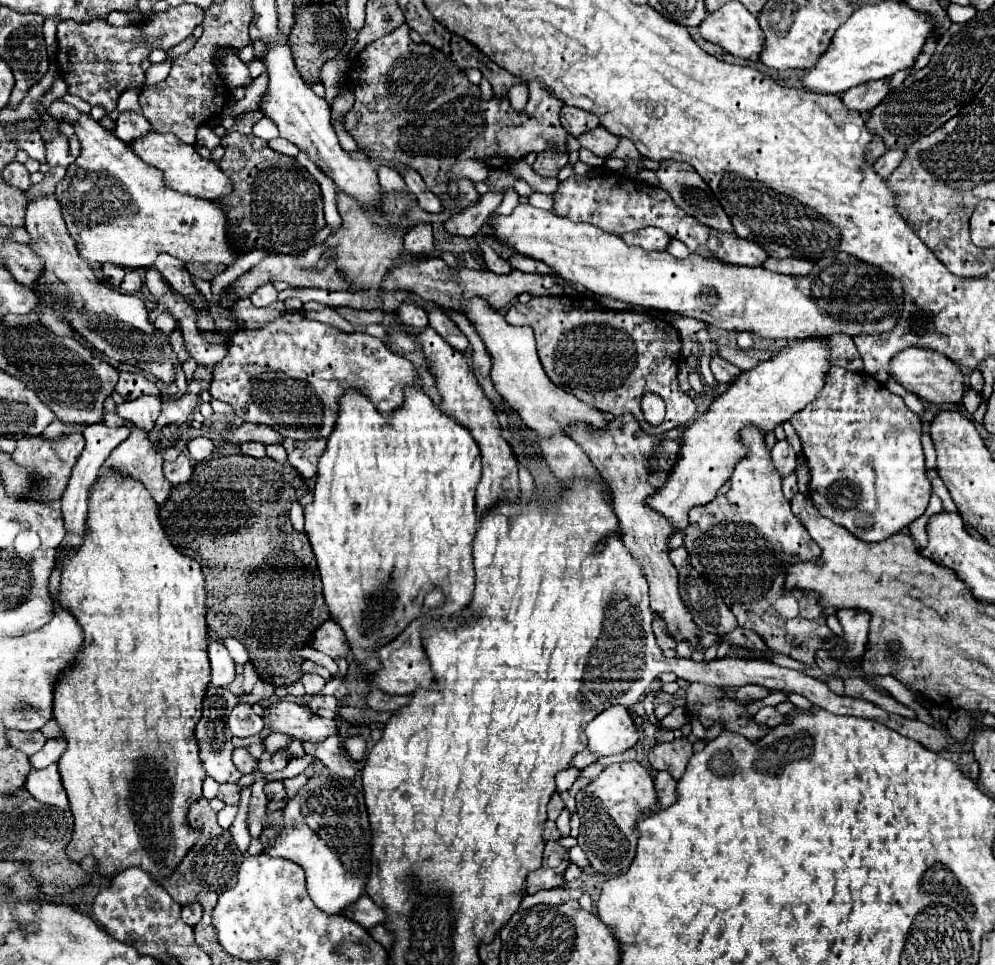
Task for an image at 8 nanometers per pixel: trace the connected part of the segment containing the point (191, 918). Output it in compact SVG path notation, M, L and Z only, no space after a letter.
M198 901L182 907L182 921L188 923L190 927L194 927L200 921L200 917L202 917L202 905Z

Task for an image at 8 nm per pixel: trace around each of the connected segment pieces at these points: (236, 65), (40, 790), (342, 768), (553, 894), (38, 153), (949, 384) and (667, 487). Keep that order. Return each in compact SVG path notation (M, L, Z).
M224 51L224 53L218 57L216 67L218 67L218 71L220 71L224 83L226 83L230 89L252 83L250 73L248 73L248 67L240 61L238 51Z
M50 765L40 771L32 769L26 779L26 789L40 803L56 805L60 809L68 807L68 797L66 797L66 791L60 781L60 773L58 773L56 765Z
M332 735L330 739L326 739L322 743L306 743L306 741L302 741L302 747L304 747L306 755L312 753L314 759L322 761L332 775L340 775L340 777L348 777L348 779L354 777L354 765L344 755L338 735Z
M558 887L558 889L548 889L548 891L538 891L534 895L526 895L522 899L522 907L532 907L536 903L548 903L548 905L562 905L569 900L578 900L582 891L580 889L564 889Z
M6 123L4 129L6 129L6 133L12 135L12 139L18 143L18 147L24 149L32 159L36 159L40 163L46 163L46 149L44 149L44 143L40 139L40 133L36 133L36 131L34 133L22 133L20 139L16 139L14 127L10 127L10 123Z
M910 347L900 351L892 361L890 361L890 375L894 379L898 379L898 383L902 383L908 391L912 391L914 395L918 395L922 401L928 403L962 403L962 395L964 395L964 375L958 369L958 365L954 361L950 361L944 355L938 355L930 349L918 349L918 347Z
M802 339L782 347L770 361L744 371L722 395L714 399L706 413L698 415L682 435L678 461L670 471L662 489L650 495L648 503L660 515L670 519L674 531L688 527L688 511L696 505L710 503L718 489L730 479L738 459L746 457L742 447L742 427L758 427L764 435L774 431L780 423L788 421L796 411L802 411L806 403L816 399L824 385L824 375L830 369L830 347L824 339Z

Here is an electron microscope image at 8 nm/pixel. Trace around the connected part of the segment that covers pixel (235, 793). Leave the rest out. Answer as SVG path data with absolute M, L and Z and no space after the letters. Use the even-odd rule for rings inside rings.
M224 783L224 785L220 785L220 791L218 791L218 795L216 795L220 801L224 801L226 805L238 805L240 803L240 789L232 789L232 785L228 785L228 783Z

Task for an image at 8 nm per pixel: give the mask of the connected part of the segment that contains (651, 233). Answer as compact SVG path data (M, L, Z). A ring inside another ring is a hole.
M646 227L642 231L626 233L620 237L624 239L624 243L634 245L634 247L642 247L644 251L666 251L666 245L670 241L670 237L658 227Z

